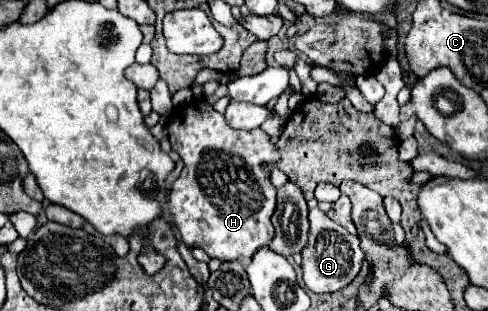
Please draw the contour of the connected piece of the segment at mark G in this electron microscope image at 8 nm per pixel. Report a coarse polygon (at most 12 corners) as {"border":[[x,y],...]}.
{"border":[[321,208],[309,210],[303,282],[345,288],[365,258],[359,238]]}

